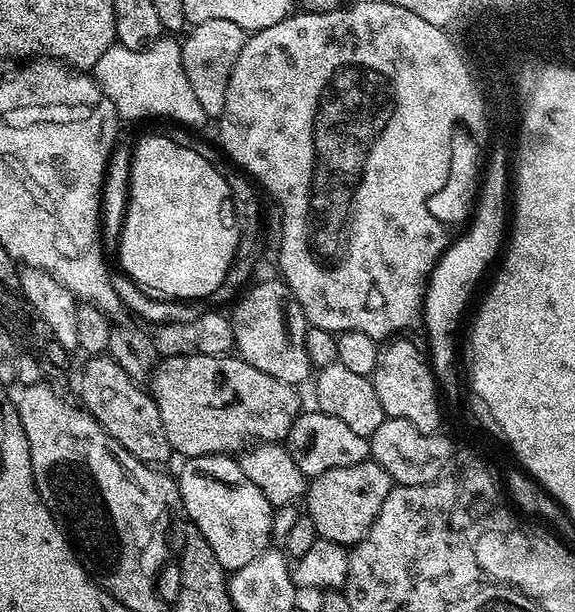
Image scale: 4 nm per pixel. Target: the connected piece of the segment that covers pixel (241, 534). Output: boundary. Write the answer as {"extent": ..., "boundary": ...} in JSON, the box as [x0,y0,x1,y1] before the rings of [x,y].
{"extent":[176,455,276,573],"boundary":[[[201,455],[183,464],[182,472],[176,475],[180,507],[186,510],[185,518],[204,533],[216,561],[233,573],[264,553],[276,531],[276,508],[244,477],[241,462],[230,455]]]}

